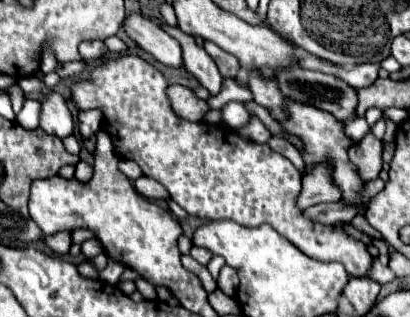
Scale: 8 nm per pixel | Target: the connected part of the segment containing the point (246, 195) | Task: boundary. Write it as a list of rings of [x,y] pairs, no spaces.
[[[121,56],[119,60],[109,60],[107,64],[93,68],[91,78],[87,82],[73,84],[73,100],[79,110],[99,108],[103,110],[105,130],[113,138],[115,150],[121,158],[135,160],[143,174],[161,182],[171,198],[187,210],[191,216],[199,216],[205,220],[233,220],[245,228],[257,228],[261,224],[273,226],[279,234],[283,234],[291,244],[301,248],[307,256],[325,262],[339,262],[345,270],[355,276],[363,278],[369,276],[373,268],[373,256],[367,252],[367,246],[361,240],[353,240],[341,228],[323,226],[303,218],[301,210],[295,206],[295,198],[301,190],[301,176],[299,170],[281,154],[273,152],[267,144],[255,144],[239,138],[233,130],[221,130],[229,126],[209,126],[203,122],[185,122],[179,120],[167,100],[165,94],[167,82],[159,70],[155,70],[149,62],[137,56]]]

